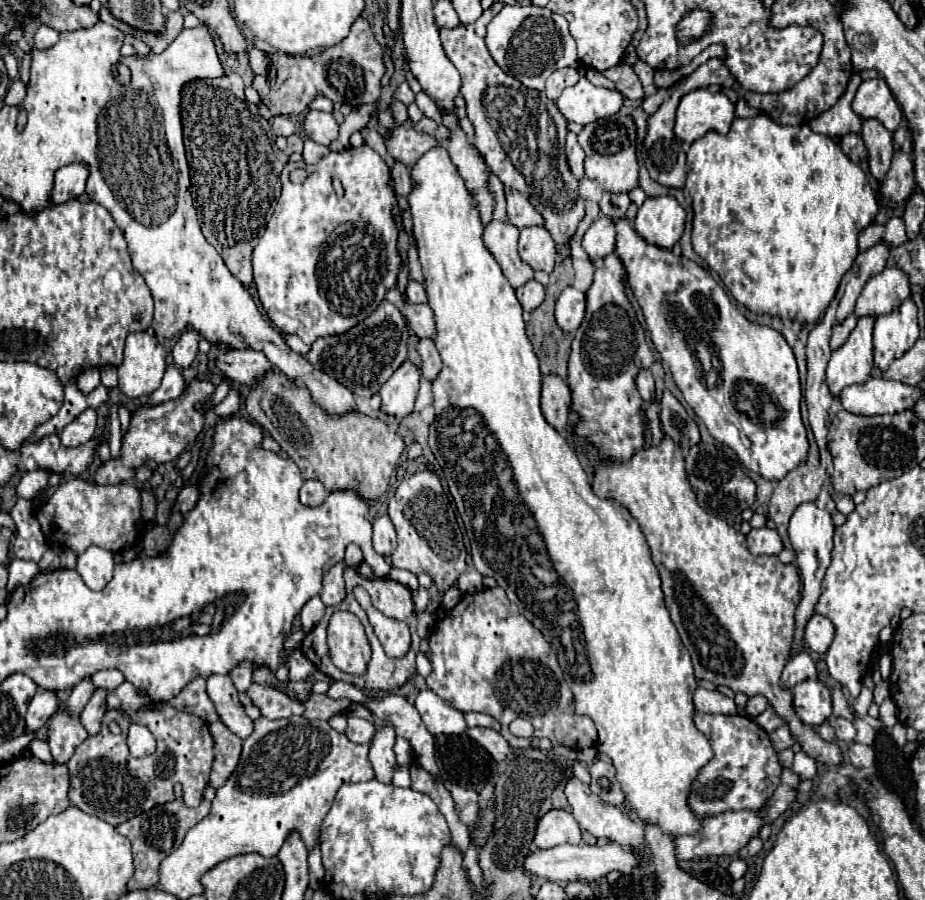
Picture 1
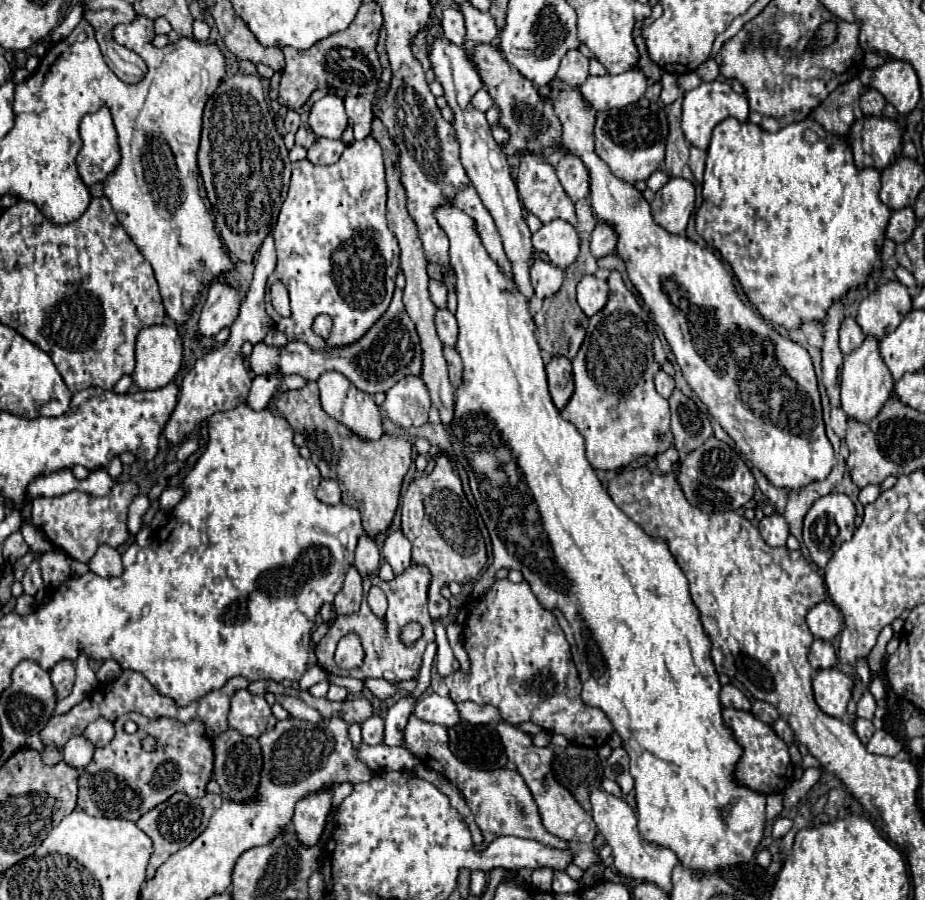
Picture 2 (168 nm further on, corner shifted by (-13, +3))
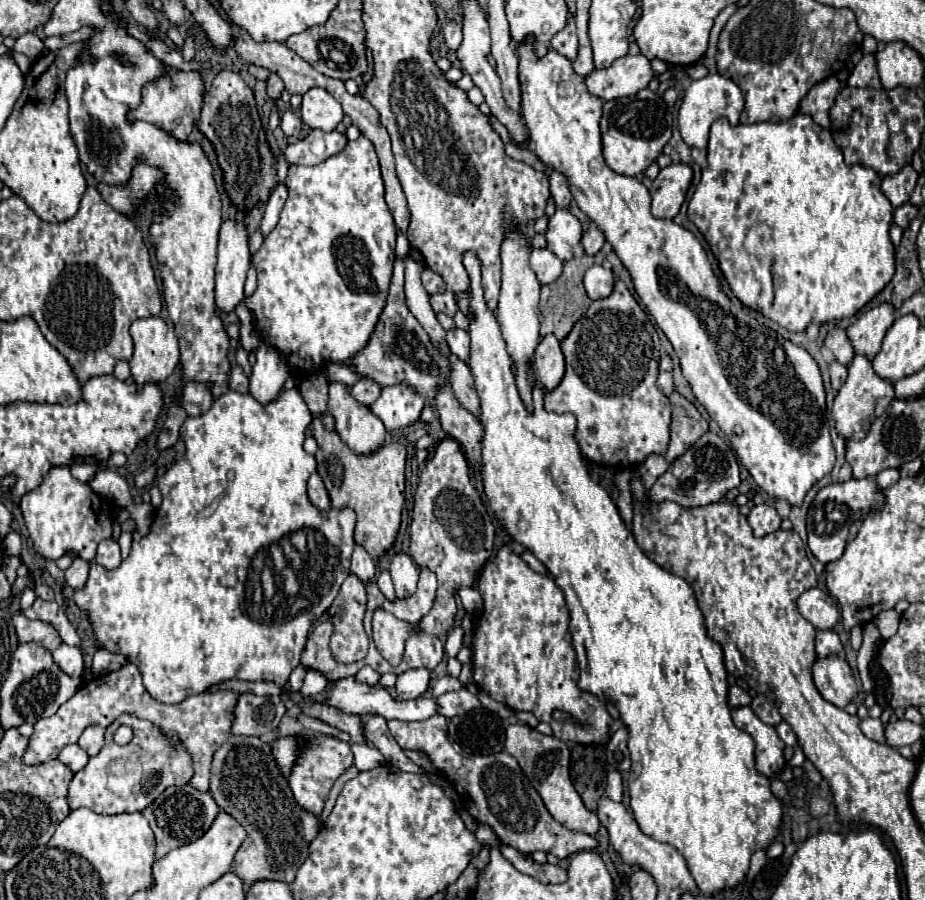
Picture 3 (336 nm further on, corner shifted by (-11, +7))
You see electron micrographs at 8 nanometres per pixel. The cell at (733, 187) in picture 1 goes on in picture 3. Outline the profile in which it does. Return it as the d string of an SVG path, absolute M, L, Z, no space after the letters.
M797 113L795 117L791 117L789 121L783 121L783 123L763 121L763 123L753 123L753 125L735 125L735 127L729 125L729 121L725 117L721 117L711 125L707 167L703 169L701 183L697 185L697 189L689 201L687 217L689 217L689 221L693 221L697 225L697 229L709 243L731 291L745 307L769 317L773 303L775 303L775 323L779 323L787 331L805 331L807 325L813 321L821 325L821 323L853 317L891 281L893 269L895 269L895 249L889 239L889 227L893 223L893 207L891 207L889 199L881 193L879 187L881 187L879 173L865 165L853 165L853 167L845 165L843 155L837 149L831 133L827 129L819 127L809 115Z

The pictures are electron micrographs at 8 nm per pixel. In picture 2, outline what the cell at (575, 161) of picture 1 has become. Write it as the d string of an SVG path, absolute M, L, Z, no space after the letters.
M565 153L555 169L565 193L573 201L579 201L589 195L589 173L579 157L575 157L573 153Z

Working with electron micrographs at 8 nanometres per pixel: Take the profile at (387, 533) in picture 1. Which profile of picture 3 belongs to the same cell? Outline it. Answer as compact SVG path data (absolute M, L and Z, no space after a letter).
M395 553L391 559L389 567L397 597L409 597L417 589L417 577L419 577L419 567L415 567L413 559L405 553Z

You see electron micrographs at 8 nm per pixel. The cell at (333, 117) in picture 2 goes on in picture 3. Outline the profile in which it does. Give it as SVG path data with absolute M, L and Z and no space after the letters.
M313 87L303 95L301 119L309 129L333 131L343 119L343 109L341 109L341 103L335 101L331 93L327 93L325 89Z

